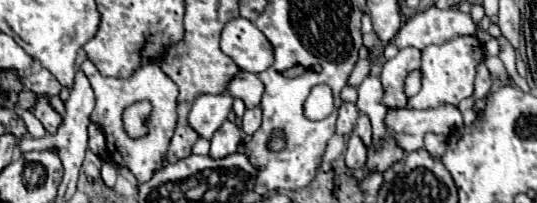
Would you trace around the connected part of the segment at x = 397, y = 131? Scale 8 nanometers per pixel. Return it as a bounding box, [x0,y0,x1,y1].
[385,106,463,152]

